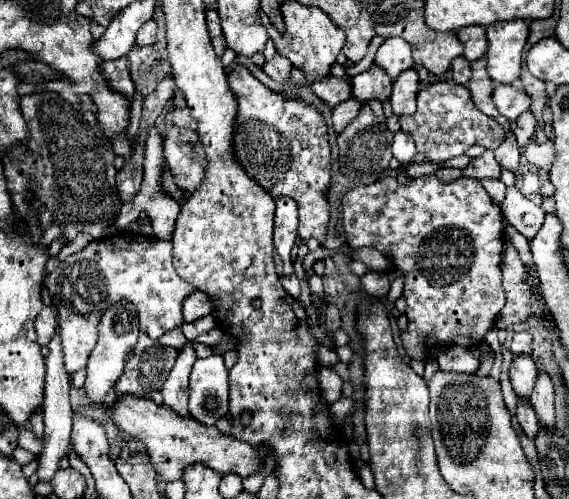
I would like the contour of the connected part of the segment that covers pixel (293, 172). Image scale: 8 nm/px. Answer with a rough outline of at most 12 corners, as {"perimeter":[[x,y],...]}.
{"perimeter":[[226,67],[234,157],[298,205],[300,237],[328,231],[324,117]]}

